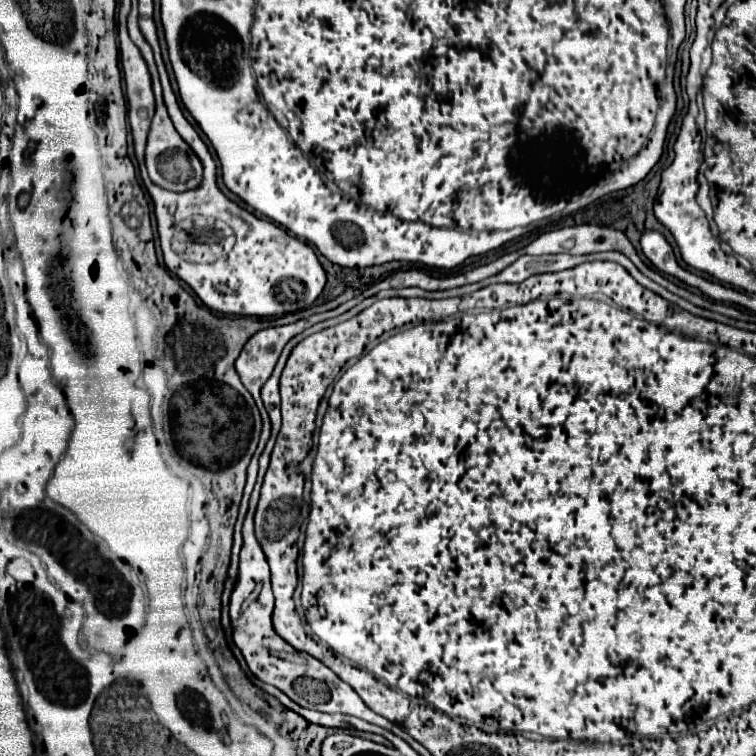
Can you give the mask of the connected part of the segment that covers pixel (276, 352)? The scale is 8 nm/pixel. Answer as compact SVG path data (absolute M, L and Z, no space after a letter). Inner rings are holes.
M313 314L309 318L297 320L293 324L287 324L287 326L259 330L255 336L251 336L247 340L247 344L243 346L237 362L235 362L235 368L241 376L243 386L255 398L259 398L259 390L269 380L285 344L293 336L297 336L299 332L303 332L305 328L309 328L321 320L325 320L323 314Z

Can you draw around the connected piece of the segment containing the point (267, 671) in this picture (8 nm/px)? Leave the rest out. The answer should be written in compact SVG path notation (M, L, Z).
M265 450L259 458L259 482L255 484L255 490L251 494L251 504L249 504L249 512L243 524L243 548L241 548L241 560L239 560L239 580L235 584L235 590L231 594L231 606L229 606L229 616L231 616L231 624L233 624L233 642L237 644L237 648L241 650L249 670L265 684L271 684L275 688L279 688L281 692L285 692L293 702L297 702L303 708L311 708L317 712L341 712L341 714L349 714L355 718L361 718L365 722L377 724L385 730L391 730L393 734L397 734L399 738L403 738L407 744L413 742L413 738L403 732L397 724L389 722L387 718L375 714L371 708L365 706L365 702L357 696L355 690L349 688L349 684L345 684L339 676L335 676L323 662L315 660L313 656L295 650L291 644L287 644L281 636L277 636L277 632L273 630L271 624L271 612L273 612L273 592L271 592L271 578L269 578L269 564L267 558L261 550L259 540L255 538L253 532L253 514L255 514L255 506L259 500L259 486L261 486L261 478L265 476L269 464L269 450Z

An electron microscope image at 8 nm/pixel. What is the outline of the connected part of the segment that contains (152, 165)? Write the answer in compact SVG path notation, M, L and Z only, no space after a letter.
M155 62L147 64L151 78L153 78L153 92L155 92L155 102L157 102L157 110L155 116L151 120L151 128L149 128L149 138L147 138L147 148L145 148L145 160L147 160L147 170L149 170L149 178L171 192L185 192L191 188L197 188L201 182L201 162L199 158L193 154L193 150L187 146L187 142L177 134L177 130L173 128L173 122L167 114L167 108L163 104L163 96L161 96L161 84L159 84L159 74L155 68Z

